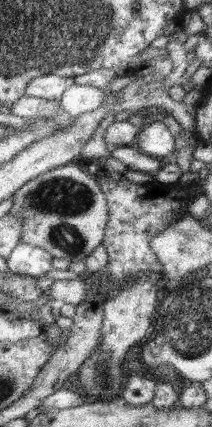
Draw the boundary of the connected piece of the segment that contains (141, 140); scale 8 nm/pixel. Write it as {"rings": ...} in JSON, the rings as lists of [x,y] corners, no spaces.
{"rings":[[[154,121],[139,130],[135,141],[136,149],[148,156],[168,159],[175,152],[175,138],[163,122]]]}

